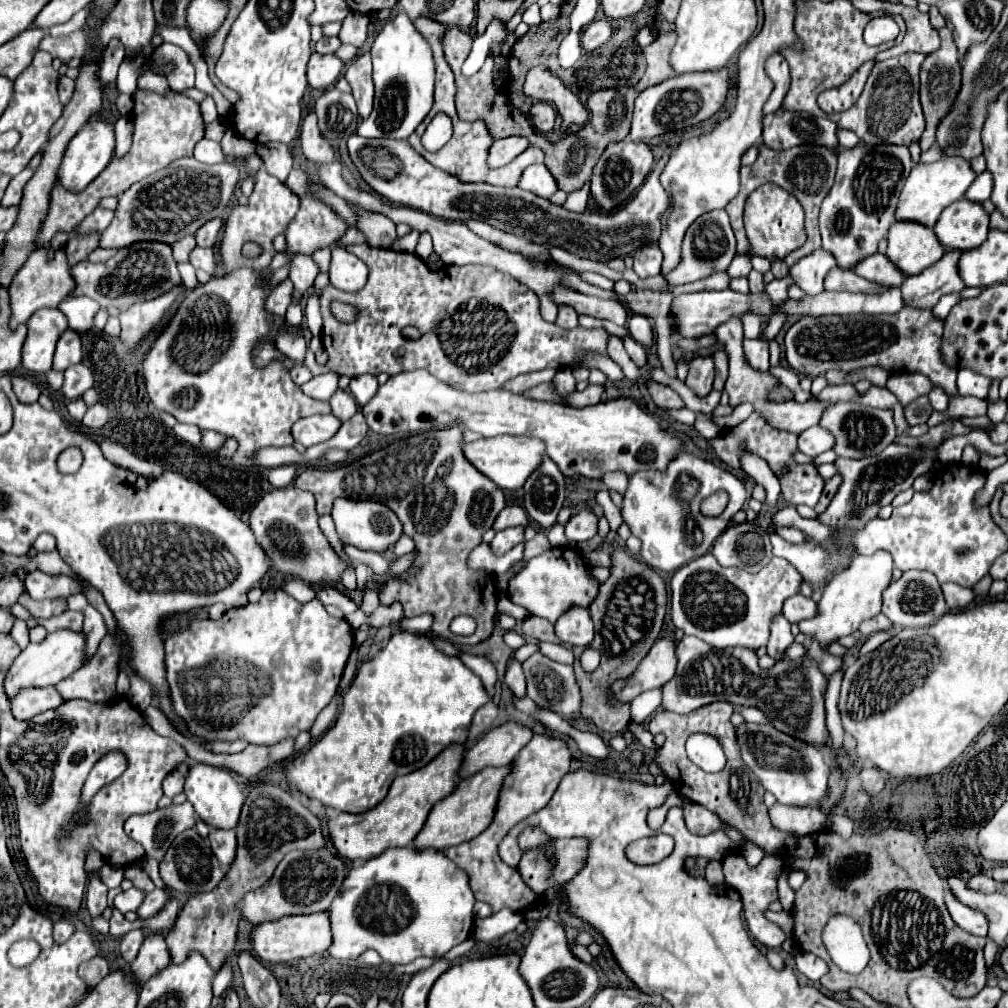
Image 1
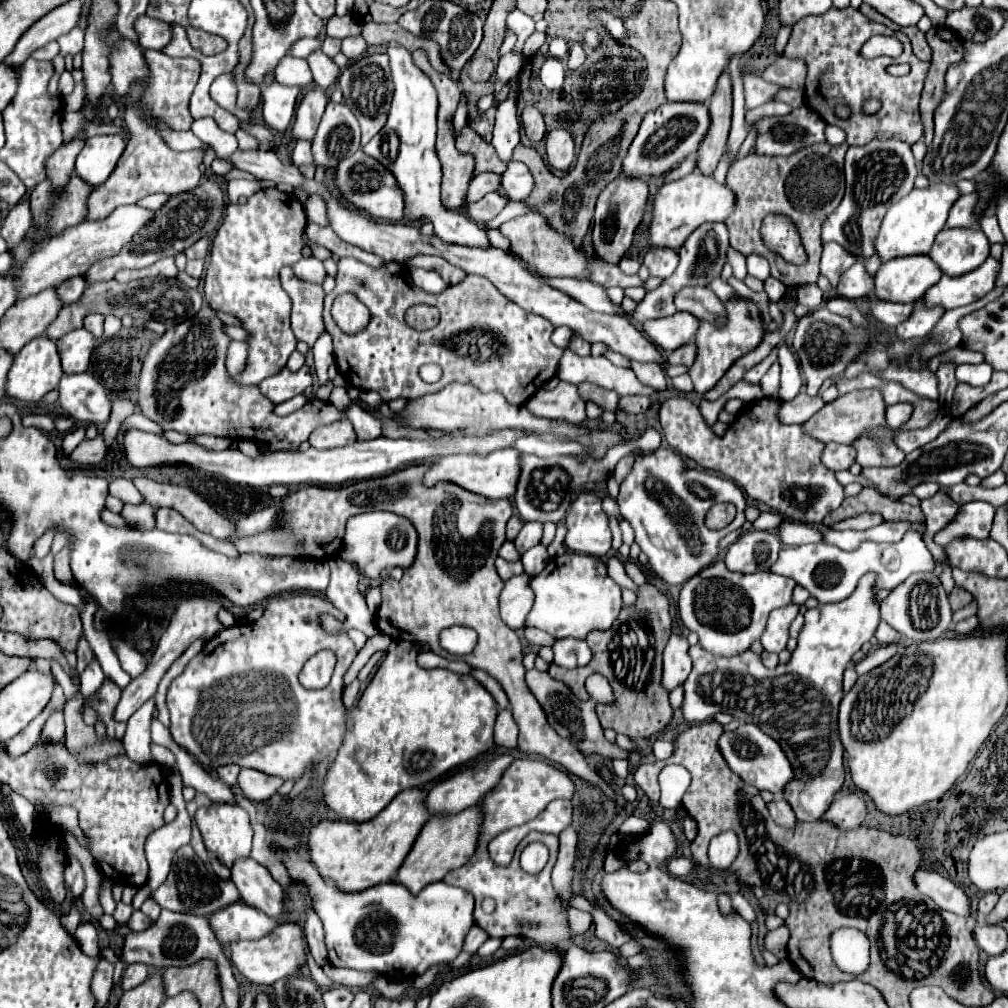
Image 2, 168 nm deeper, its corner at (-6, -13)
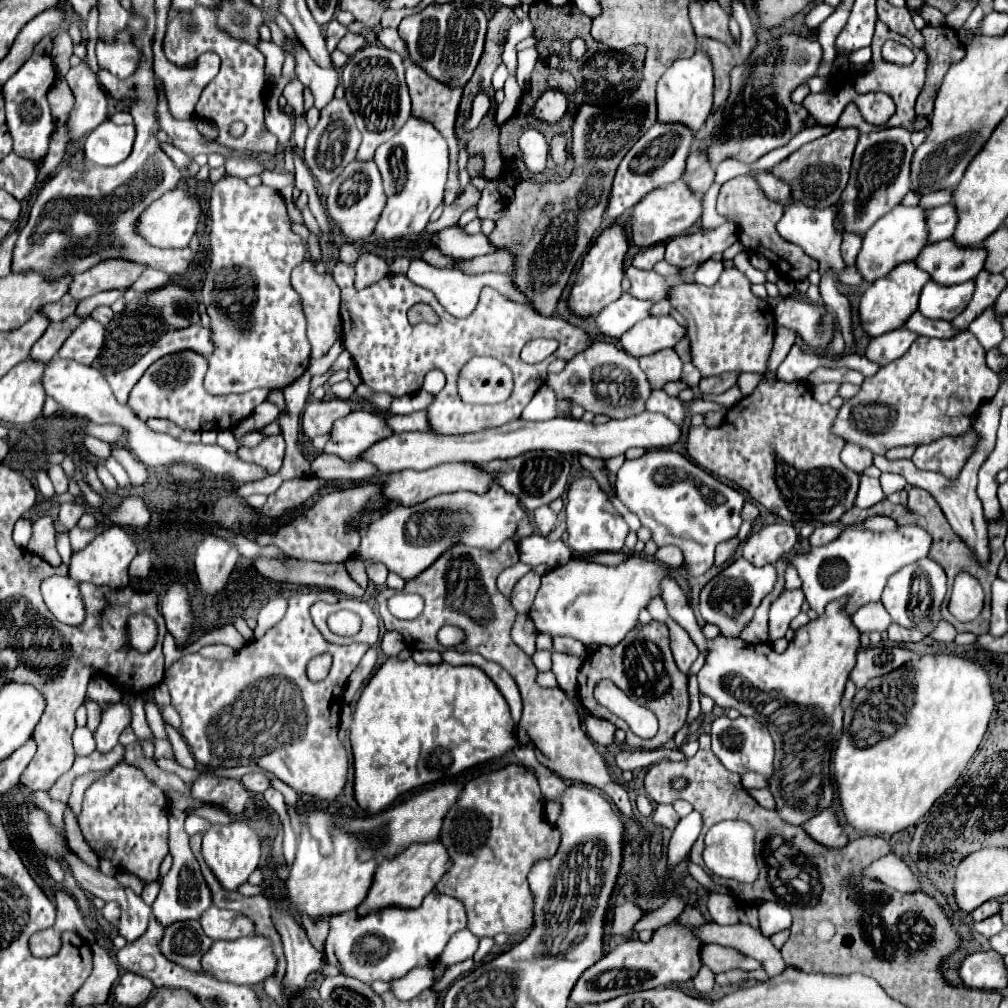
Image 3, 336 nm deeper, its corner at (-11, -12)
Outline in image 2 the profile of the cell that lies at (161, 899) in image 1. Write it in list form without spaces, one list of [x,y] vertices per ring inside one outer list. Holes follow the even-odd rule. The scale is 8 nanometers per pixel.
[[[133,911],[131,917],[129,917],[129,921],[127,921],[127,927],[131,931],[145,931],[147,925],[149,925],[149,919],[141,911]]]

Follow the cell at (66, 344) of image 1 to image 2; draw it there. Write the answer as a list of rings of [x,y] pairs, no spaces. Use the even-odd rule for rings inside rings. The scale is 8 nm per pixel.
[[[77,329],[57,341],[57,351],[65,373],[83,373],[89,367],[95,339],[87,329]]]

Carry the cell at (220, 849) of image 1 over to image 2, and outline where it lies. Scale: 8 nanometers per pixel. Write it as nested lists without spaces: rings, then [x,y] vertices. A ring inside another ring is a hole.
[[[241,859],[231,867],[231,881],[247,905],[271,919],[283,919],[283,889],[263,865],[253,859]]]

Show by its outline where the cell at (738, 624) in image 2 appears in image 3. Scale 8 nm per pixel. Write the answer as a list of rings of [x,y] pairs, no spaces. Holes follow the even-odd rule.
[[[738,558],[702,588],[702,592],[700,592],[700,616],[708,624],[718,626],[720,636],[736,638],[750,624],[754,610],[760,606],[762,598],[774,590],[776,580],[778,580],[778,572],[776,572],[774,564],[766,564],[762,568],[756,568],[748,560]]]

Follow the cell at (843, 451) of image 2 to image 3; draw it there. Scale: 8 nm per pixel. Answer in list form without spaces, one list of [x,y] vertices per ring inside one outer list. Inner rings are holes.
[[[846,442],[846,446],[842,448],[840,460],[844,462],[844,466],[848,466],[852,472],[862,472],[864,468],[868,468],[872,464],[872,452],[866,448],[860,448],[856,444]]]

